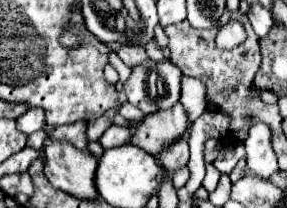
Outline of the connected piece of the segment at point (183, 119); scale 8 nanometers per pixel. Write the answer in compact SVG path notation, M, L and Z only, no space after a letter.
M177 104L169 110L159 110L155 114L149 114L143 120L143 124L135 130L131 144L139 146L159 160L161 150L169 146L169 142L177 142L177 138L183 138L187 130L189 130L189 120L185 108Z

